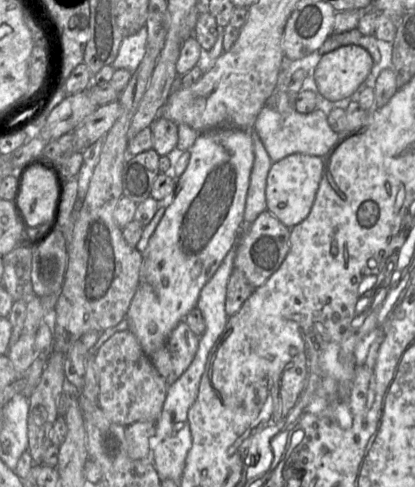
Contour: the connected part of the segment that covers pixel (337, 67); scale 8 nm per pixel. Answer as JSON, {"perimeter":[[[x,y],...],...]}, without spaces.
{"perimeter":[[[346,45],[321,56],[315,68],[314,79],[320,94],[330,102],[352,96],[361,84],[371,80],[374,63],[371,55],[357,45]]]}

